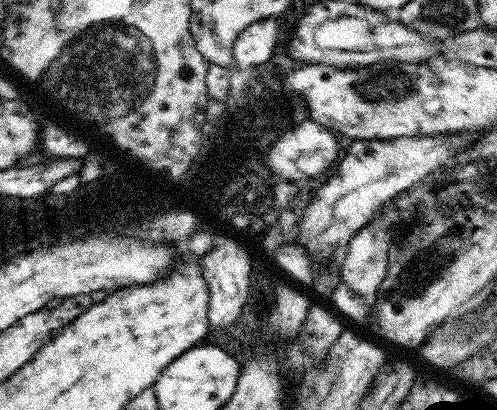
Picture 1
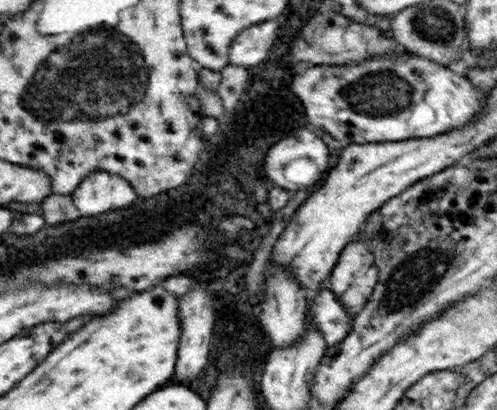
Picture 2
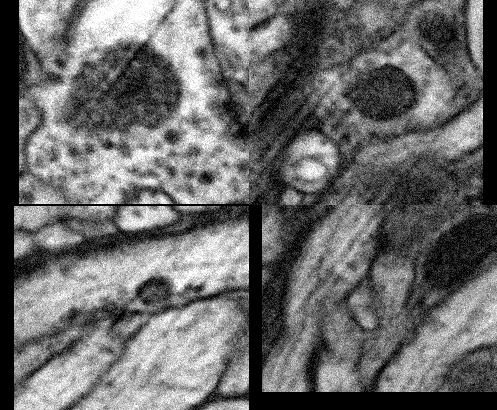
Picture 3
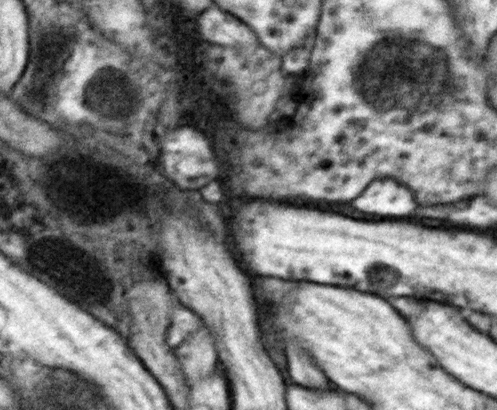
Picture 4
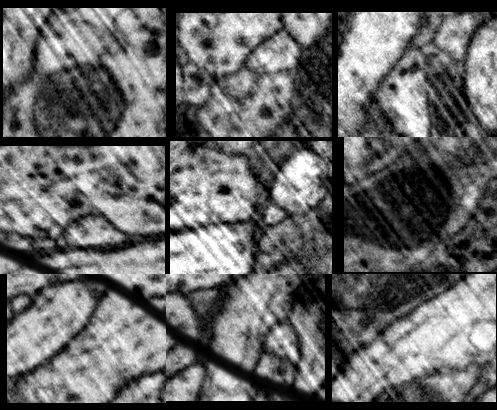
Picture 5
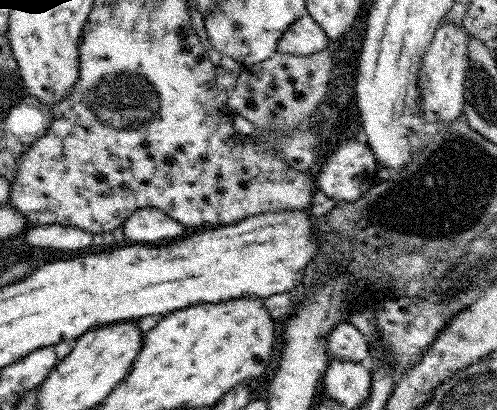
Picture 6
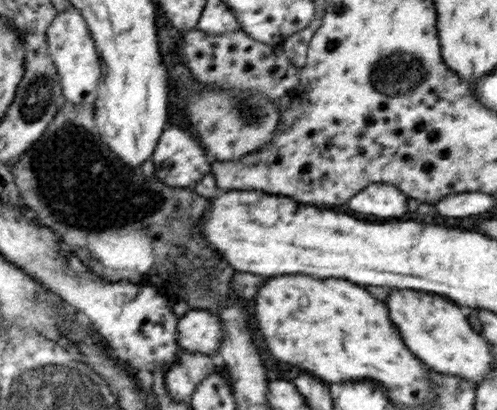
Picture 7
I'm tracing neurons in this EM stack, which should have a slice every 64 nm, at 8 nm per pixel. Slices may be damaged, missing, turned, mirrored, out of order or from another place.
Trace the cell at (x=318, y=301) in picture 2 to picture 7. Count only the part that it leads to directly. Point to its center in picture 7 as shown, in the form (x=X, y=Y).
(x=198, y=331)

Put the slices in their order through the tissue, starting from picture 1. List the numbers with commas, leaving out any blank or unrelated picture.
1, 2, 3, 4, 5, 6, 7

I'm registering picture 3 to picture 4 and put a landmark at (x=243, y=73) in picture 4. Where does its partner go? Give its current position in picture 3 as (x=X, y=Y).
(x=253, y=79)

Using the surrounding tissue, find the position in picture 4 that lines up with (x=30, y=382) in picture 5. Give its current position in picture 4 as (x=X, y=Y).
(x=467, y=399)

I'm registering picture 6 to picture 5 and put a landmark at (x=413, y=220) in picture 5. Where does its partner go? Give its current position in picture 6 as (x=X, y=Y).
(x=454, y=205)

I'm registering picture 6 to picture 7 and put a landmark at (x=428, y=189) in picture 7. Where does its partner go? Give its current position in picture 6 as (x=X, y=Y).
(x=103, y=217)

